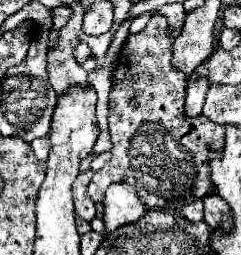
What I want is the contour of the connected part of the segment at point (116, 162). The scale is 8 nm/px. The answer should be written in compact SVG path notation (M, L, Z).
M151 16L147 26L139 34L131 34L127 46L119 54L119 66L111 90L109 100L109 132L113 138L111 154L113 158L107 162L105 168L95 172L89 182L89 196L93 202L101 202L108 186L113 182L125 182L135 186L139 200L147 210L169 210L181 208L189 200L203 200L205 196L215 192L215 184L211 180L209 168L209 150L223 150L225 144L225 126L211 124L205 116L195 120L187 120L183 116L183 100L185 100L185 84L187 74L175 70L171 66L171 46L173 40L169 38L169 26L165 16Z

